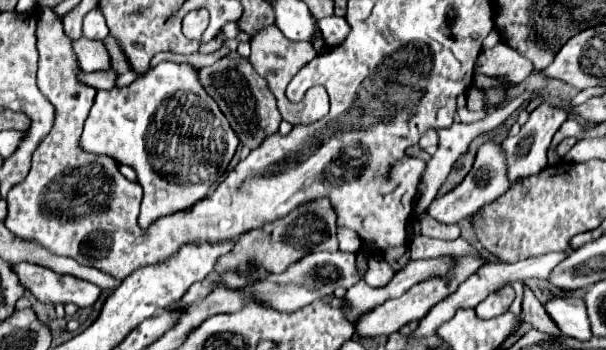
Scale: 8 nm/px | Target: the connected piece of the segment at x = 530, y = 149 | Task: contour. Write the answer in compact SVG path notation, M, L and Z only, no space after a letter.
M543 102L539 108L535 108L529 114L529 120L521 126L517 136L503 140L503 148L507 150L507 164L509 164L511 182L515 182L521 176L533 176L547 166L547 150L549 150L551 138L559 130L559 126L567 120L567 116L569 114L567 114L567 110L561 108L561 104Z

